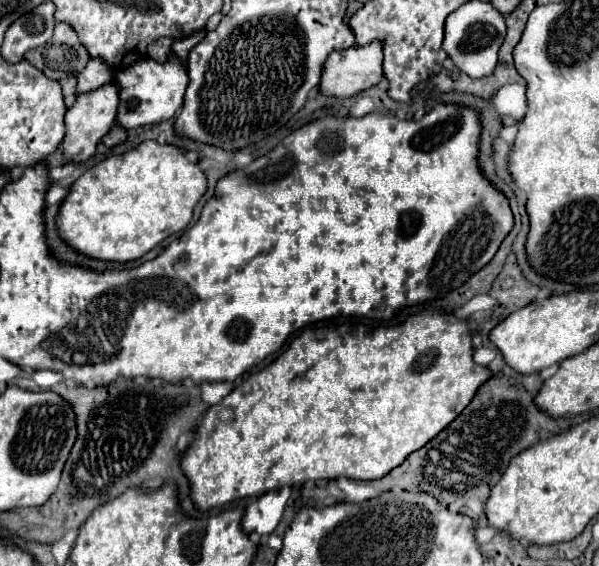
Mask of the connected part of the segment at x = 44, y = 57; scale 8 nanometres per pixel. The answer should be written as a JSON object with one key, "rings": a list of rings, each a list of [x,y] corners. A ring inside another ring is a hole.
{"rings":[[[58,22],[52,42],[26,52],[26,60],[40,68],[46,76],[58,80],[66,76],[78,76],[90,62],[88,50],[82,46],[78,32],[70,24]]]}

